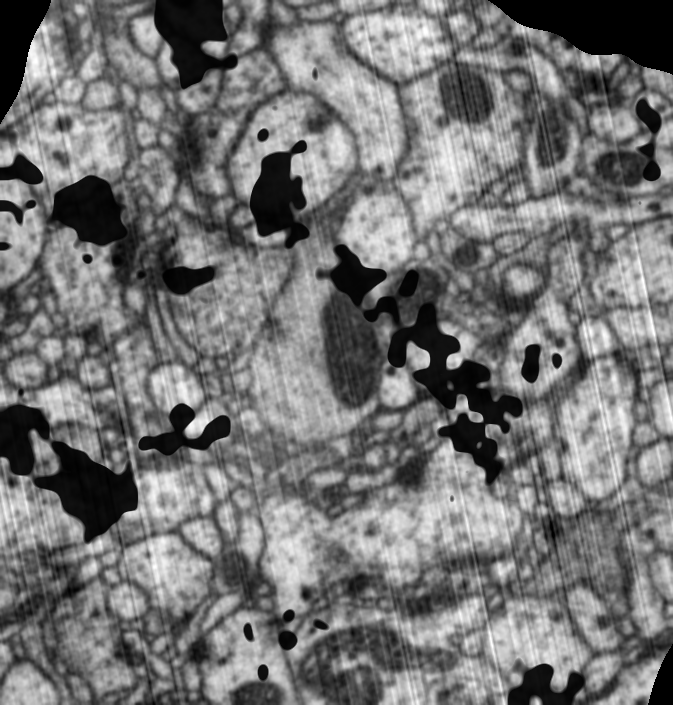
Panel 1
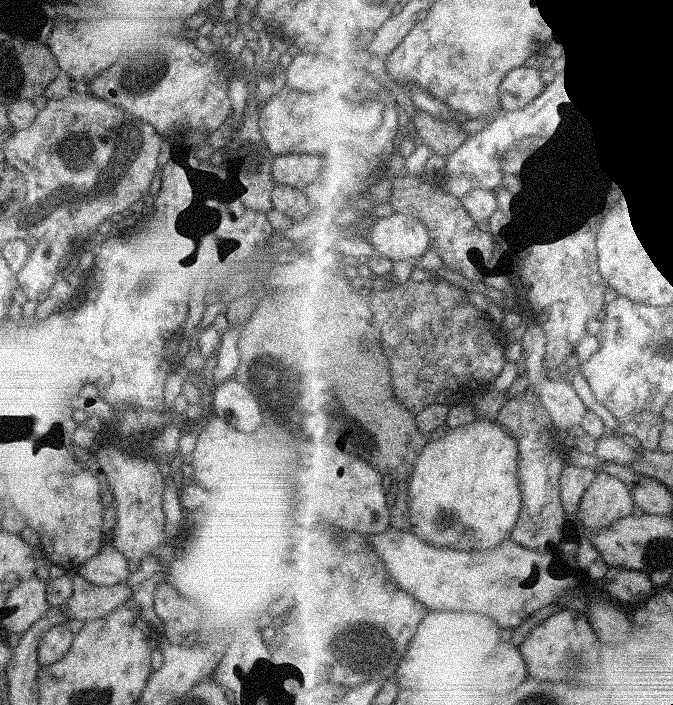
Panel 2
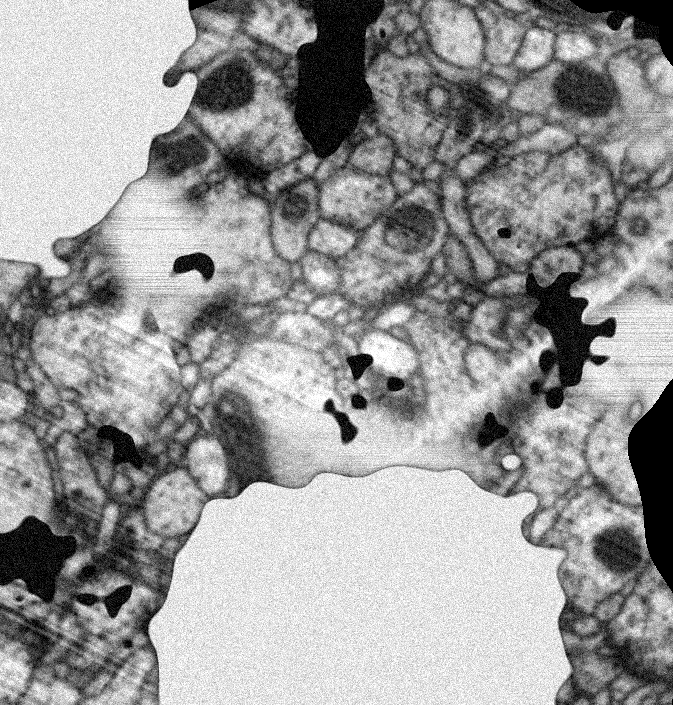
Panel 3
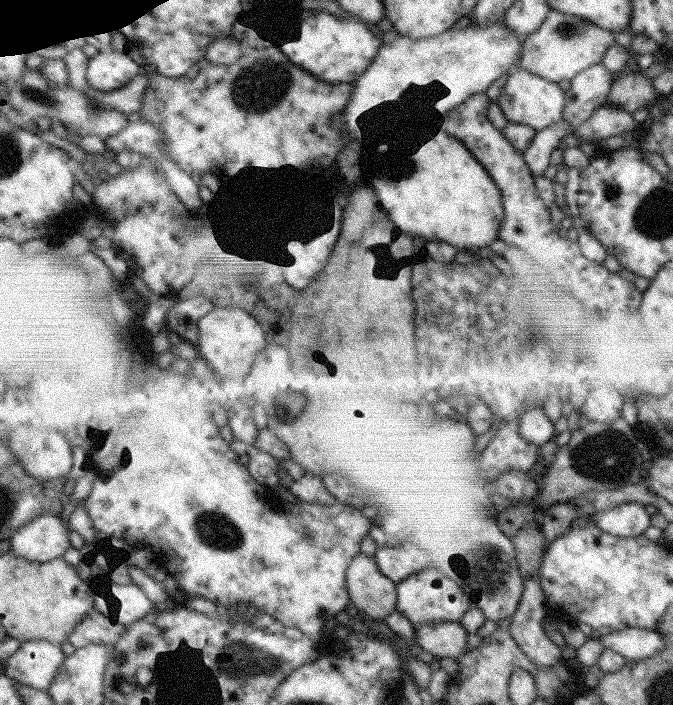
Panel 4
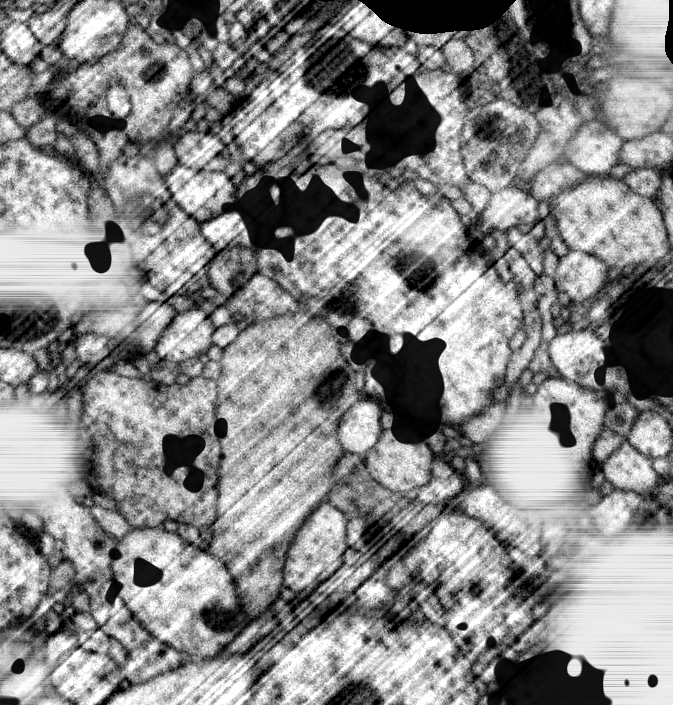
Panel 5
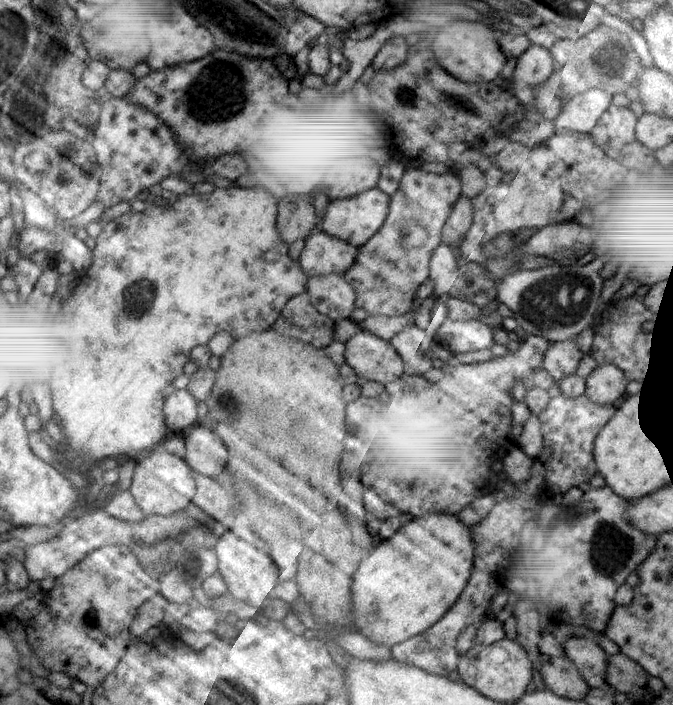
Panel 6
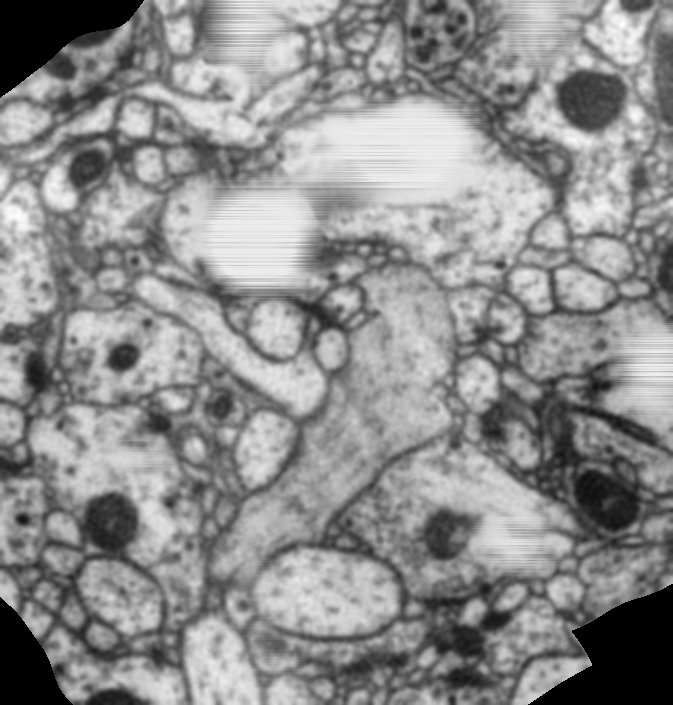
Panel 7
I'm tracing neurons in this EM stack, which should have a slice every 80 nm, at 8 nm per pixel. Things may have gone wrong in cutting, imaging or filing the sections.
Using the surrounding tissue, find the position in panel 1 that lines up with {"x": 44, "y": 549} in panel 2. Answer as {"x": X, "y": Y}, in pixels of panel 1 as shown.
{"x": 636, "y": 391}

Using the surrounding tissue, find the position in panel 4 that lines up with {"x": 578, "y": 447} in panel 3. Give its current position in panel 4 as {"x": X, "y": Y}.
{"x": 632, "y": 321}

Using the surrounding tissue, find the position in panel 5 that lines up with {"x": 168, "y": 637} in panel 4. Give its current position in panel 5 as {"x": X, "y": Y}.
{"x": 466, "y": 167}

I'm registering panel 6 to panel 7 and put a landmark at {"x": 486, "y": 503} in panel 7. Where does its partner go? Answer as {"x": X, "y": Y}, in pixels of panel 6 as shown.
{"x": 443, "y": 393}

